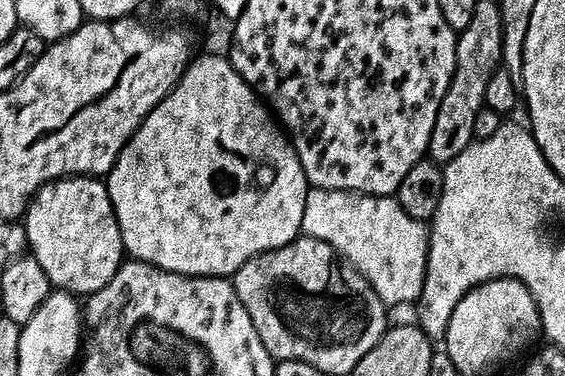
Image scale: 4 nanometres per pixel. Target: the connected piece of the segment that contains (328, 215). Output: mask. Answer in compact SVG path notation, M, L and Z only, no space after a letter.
M307 188L302 233L331 245L335 254L345 258L366 278L383 305L406 305L409 301L417 302L421 298L426 274L426 256L430 250L430 234L423 222L417 221L412 215L408 215L408 211L404 211L404 207L400 207L397 196L374 197L371 193Z

